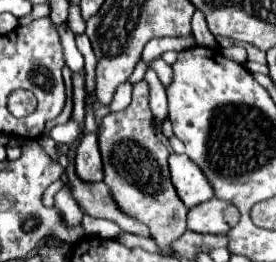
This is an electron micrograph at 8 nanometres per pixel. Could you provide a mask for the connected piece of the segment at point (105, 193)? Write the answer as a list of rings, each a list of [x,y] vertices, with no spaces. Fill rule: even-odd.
[[[70,146],[72,152],[68,156],[70,160],[70,166],[68,166],[68,180],[72,182],[74,186],[74,200],[80,204],[80,208],[94,216],[94,218],[106,218],[106,220],[112,220],[120,226],[122,232],[130,232],[130,234],[138,234],[138,236],[144,236],[144,238],[150,238],[150,232],[148,232],[148,226],[144,226],[142,222],[138,222],[136,218],[130,218],[128,214],[124,214],[118,204],[114,202],[112,198],[112,192],[110,188],[104,184],[104,182],[96,182],[96,184],[88,184],[88,182],[80,182],[78,178],[74,178],[74,150],[76,146]]]

